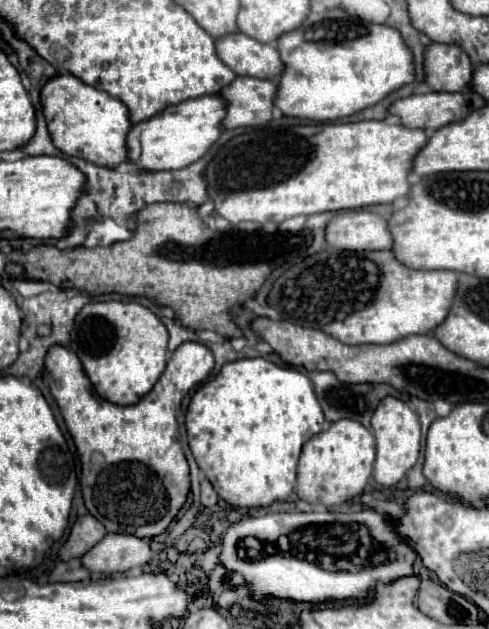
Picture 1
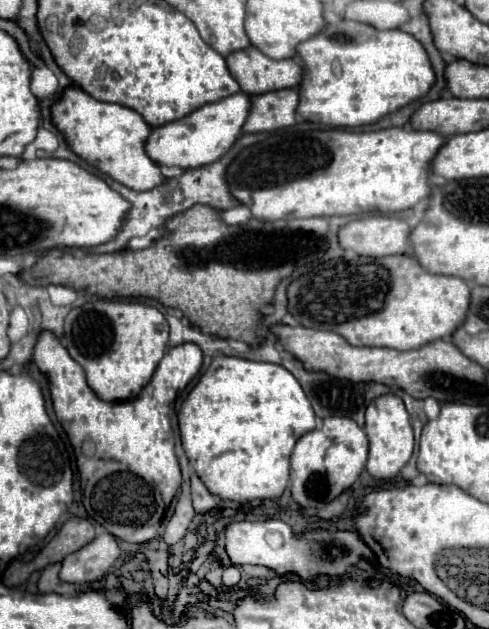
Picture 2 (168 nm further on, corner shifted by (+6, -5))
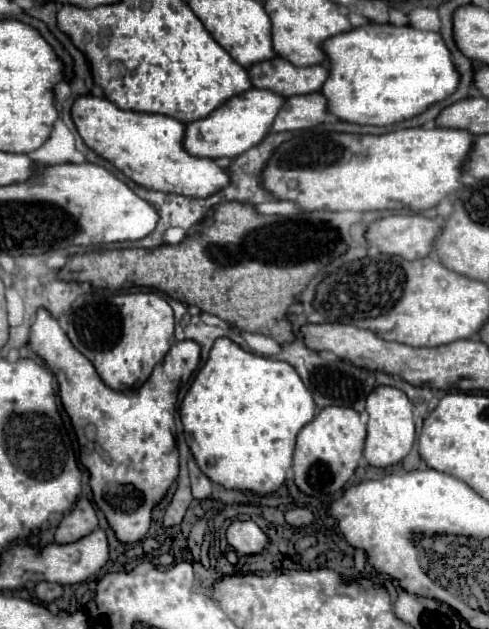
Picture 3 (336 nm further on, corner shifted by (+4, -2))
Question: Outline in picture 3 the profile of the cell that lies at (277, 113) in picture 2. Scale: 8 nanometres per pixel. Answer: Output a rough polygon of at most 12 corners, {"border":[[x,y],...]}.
{"border":[[322,93],[290,97],[272,131],[310,129],[328,115]]}

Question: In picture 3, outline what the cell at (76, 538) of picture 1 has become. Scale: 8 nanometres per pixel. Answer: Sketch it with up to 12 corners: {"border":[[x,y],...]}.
{"border":[[78,499],[54,533],[74,543],[98,529],[94,505]]}

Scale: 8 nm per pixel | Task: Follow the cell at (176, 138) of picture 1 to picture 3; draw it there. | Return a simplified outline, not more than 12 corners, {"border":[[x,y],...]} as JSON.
{"border":[[250,89],[186,127],[186,151],[238,157],[264,141],[286,97]]}

